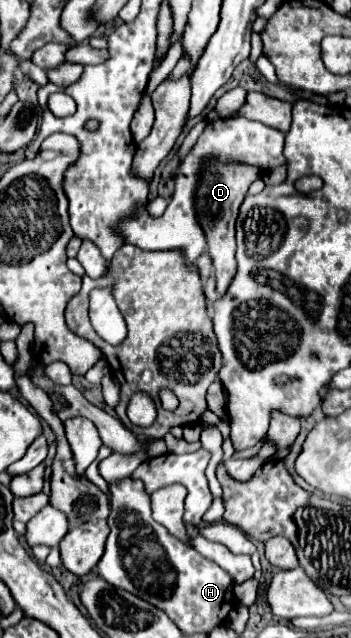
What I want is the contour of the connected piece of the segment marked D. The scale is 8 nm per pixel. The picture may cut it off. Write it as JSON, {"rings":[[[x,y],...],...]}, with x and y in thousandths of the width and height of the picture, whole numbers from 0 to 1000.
{"rings":[[[604,257],[604,263],[581,263],[564,307],[558,307],[558,332],[564,345],[587,364],[593,376],[593,398],[610,408],[615,417],[615,451],[632,464],[661,439],[661,429],[672,429],[672,373],[667,373],[667,351],[678,339],[678,326],[695,317],[712,288],[741,279],[746,273],[729,270],[729,263],[695,263],[695,257]]]}

